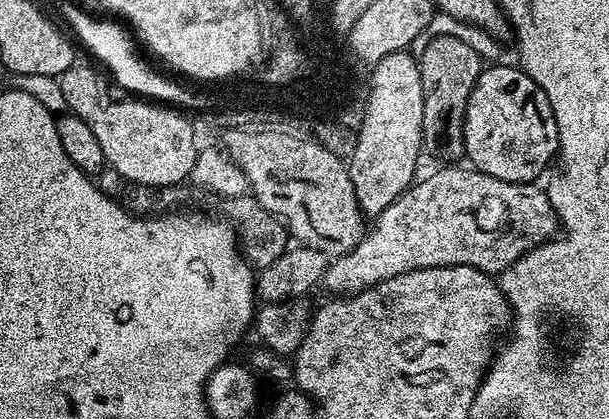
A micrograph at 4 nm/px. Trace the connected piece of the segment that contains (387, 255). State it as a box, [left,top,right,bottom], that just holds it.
[323,165,557,295]

